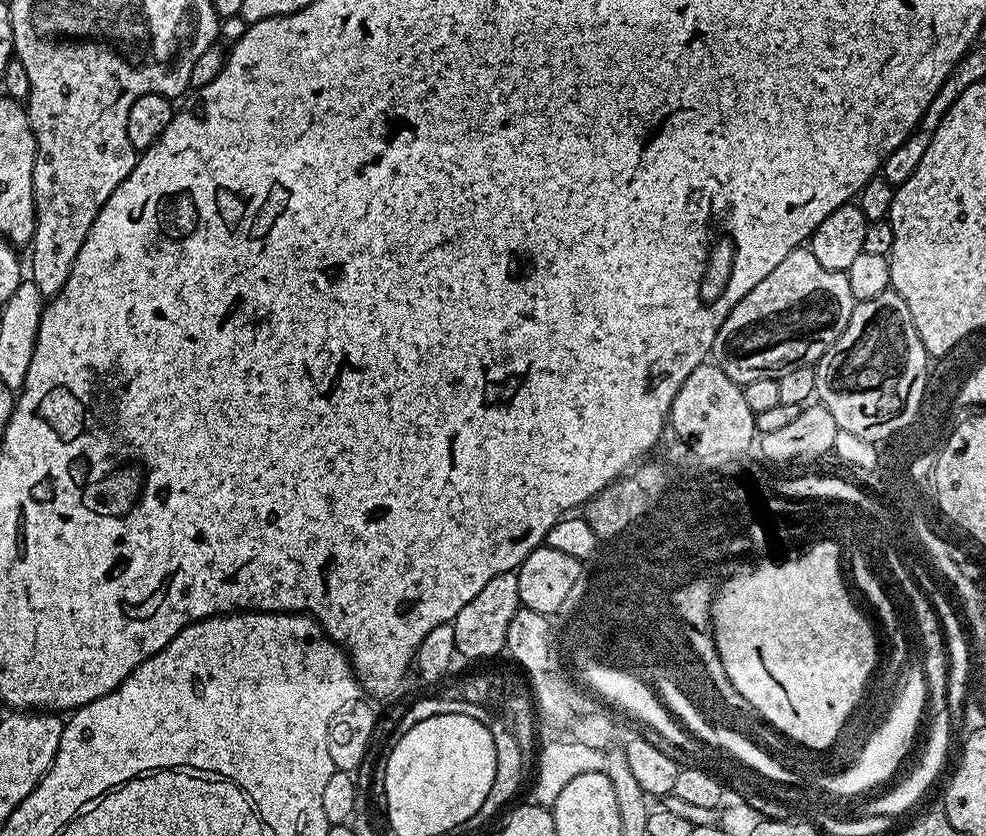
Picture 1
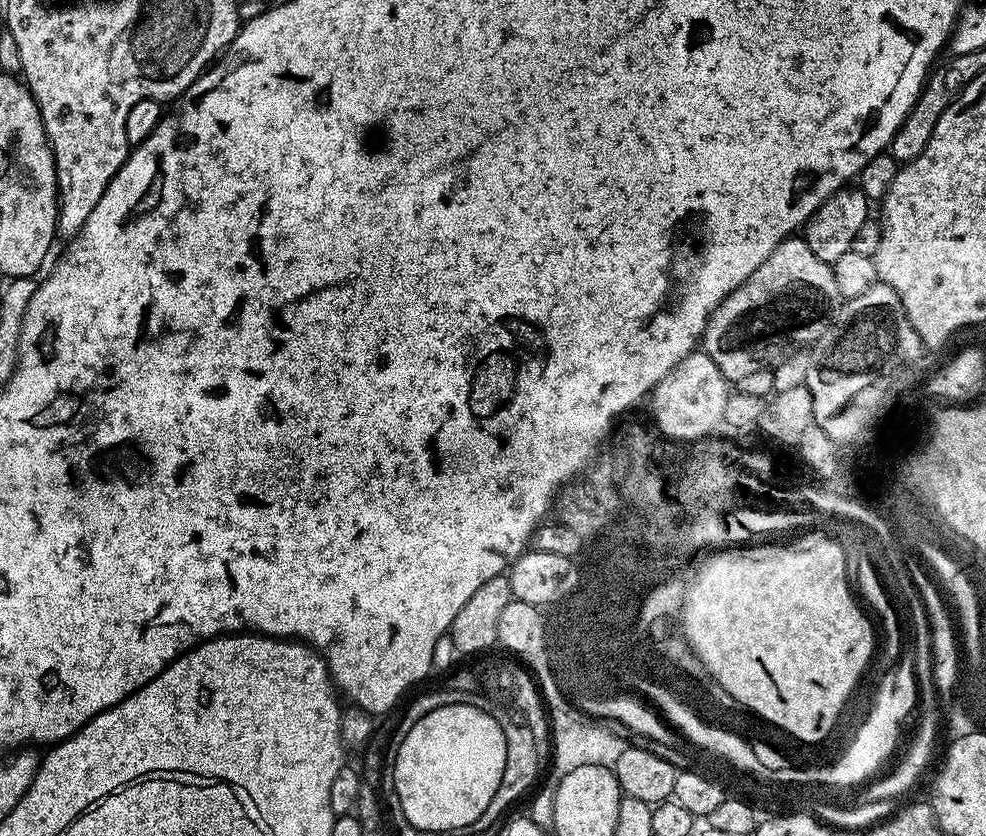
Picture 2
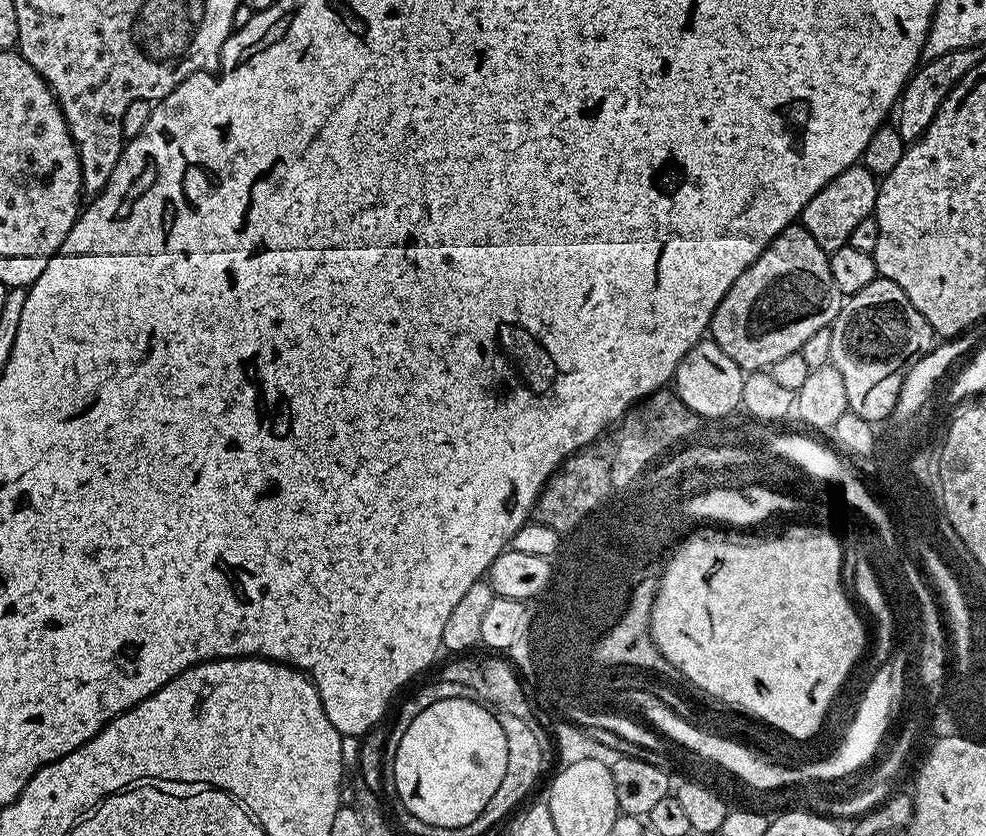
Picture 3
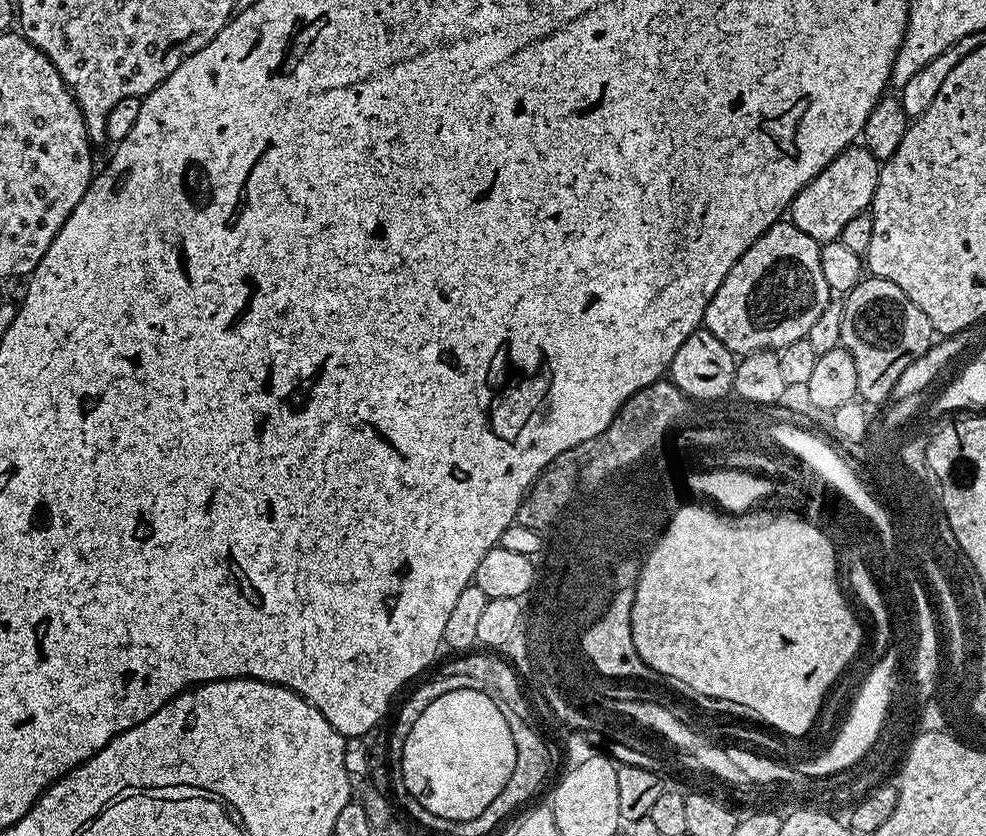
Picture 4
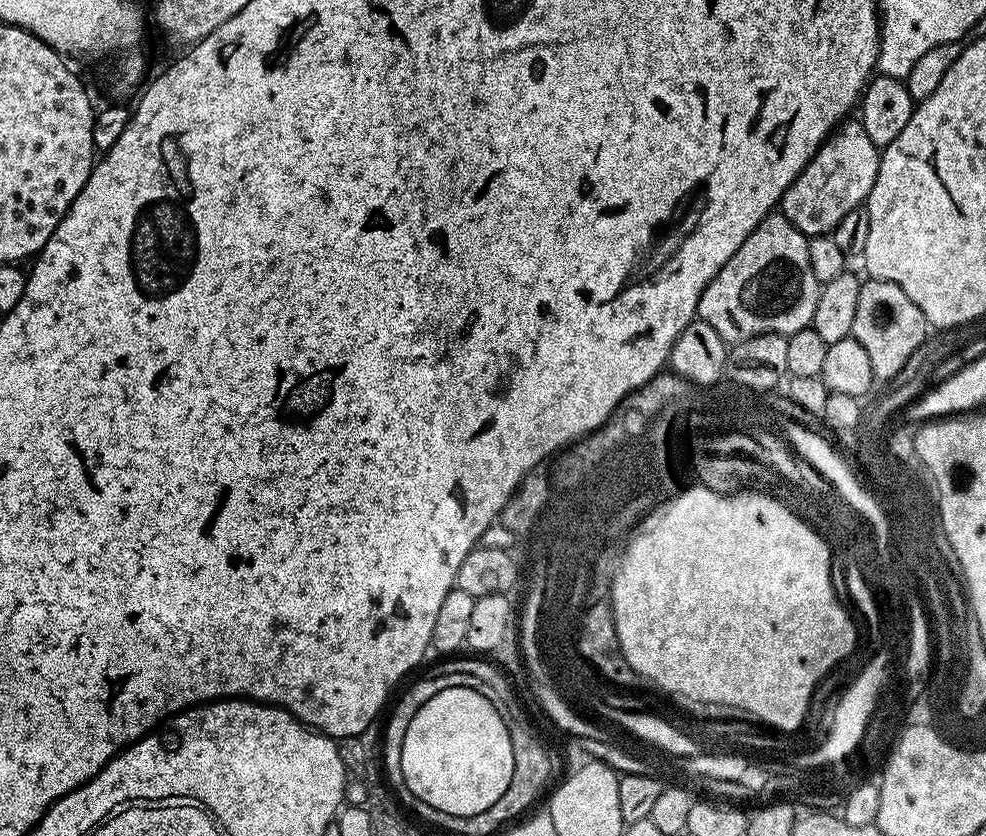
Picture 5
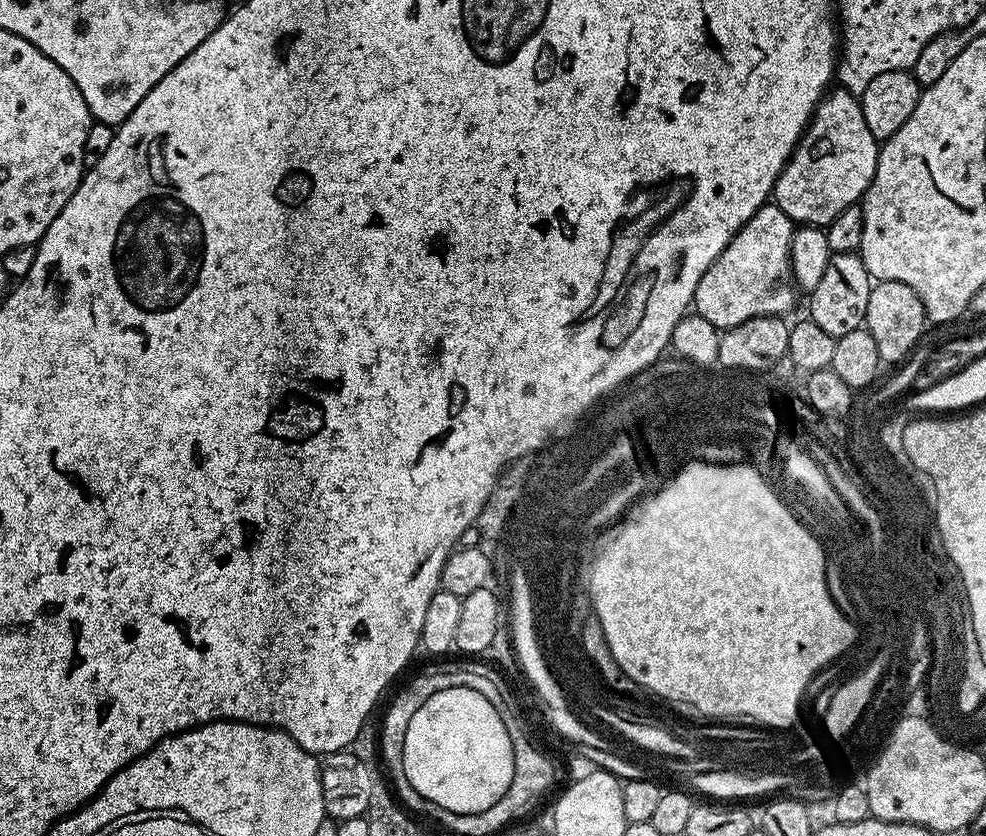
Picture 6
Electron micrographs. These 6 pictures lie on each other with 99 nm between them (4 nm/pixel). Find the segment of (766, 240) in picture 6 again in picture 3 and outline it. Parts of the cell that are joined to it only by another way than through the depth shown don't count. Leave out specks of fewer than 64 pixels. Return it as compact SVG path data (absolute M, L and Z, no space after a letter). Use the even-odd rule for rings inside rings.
M790 224L770 241L758 259L736 279L734 286L730 286L712 315L711 339L748 374L771 369L778 358L798 352L813 334L818 334L818 330L831 326L840 312L842 297L834 286L828 258L829 253L818 246L816 239L803 226Z

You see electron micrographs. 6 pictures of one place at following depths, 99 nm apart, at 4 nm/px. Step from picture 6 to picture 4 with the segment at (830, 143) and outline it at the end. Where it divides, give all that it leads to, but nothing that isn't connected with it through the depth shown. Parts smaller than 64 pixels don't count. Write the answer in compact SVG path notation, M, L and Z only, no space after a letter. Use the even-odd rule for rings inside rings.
M853 146L842 150L828 163L822 171L807 184L792 200L790 223L798 226L802 234L810 234L810 238L827 242L839 240L846 222L854 218L854 214L869 211L872 199L878 186L881 161L870 154L863 146Z

